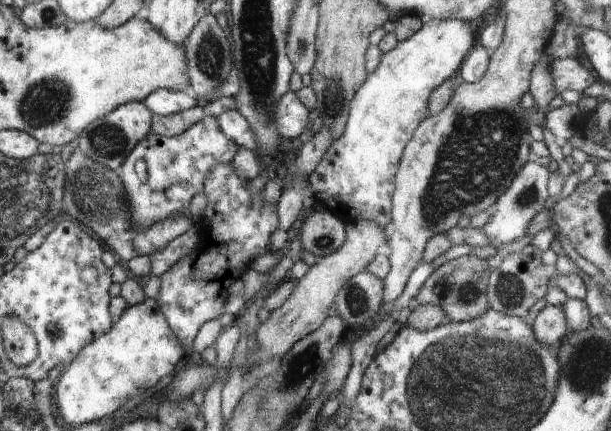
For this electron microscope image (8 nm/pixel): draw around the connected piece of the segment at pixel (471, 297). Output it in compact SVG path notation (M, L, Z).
M473 252L440 265L420 288L416 301L420 304L440 305L454 322L467 322L481 316L488 307L487 285L492 268L488 260L478 258Z

